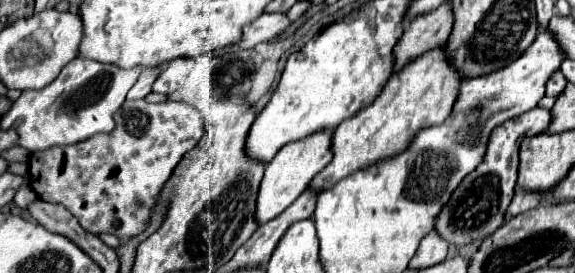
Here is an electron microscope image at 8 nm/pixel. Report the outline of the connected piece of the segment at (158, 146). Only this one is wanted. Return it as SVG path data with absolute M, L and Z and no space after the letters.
M145 99L125 101L113 117L115 117L115 129L111 133L97 133L87 141L75 145L31 155L29 175L31 175L31 189L37 193L37 197L47 203L63 205L77 217L77 221L85 231L93 235L111 233L115 237L129 239L147 229L151 219L151 209L155 207L165 181L171 177L173 169L183 159L183 155L197 147L199 139L203 137L203 117L193 105L181 101L147 103Z

